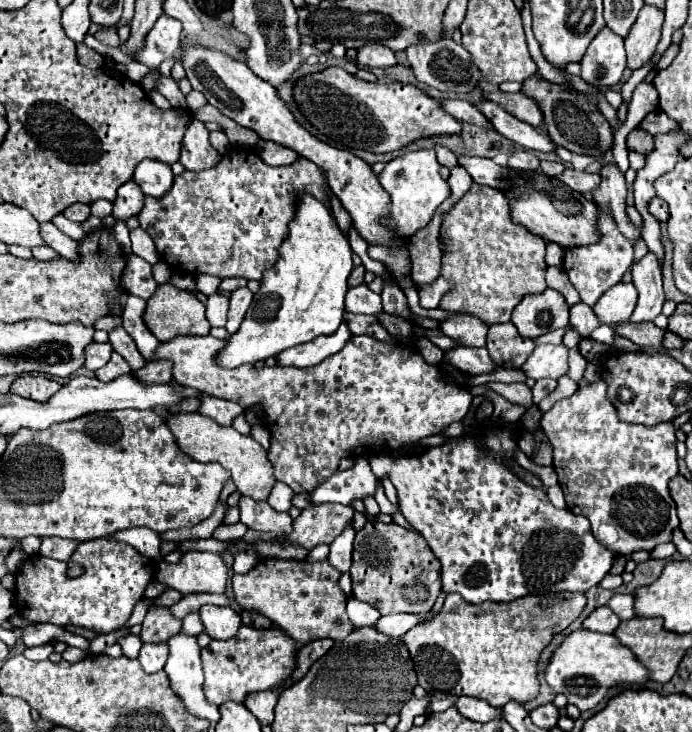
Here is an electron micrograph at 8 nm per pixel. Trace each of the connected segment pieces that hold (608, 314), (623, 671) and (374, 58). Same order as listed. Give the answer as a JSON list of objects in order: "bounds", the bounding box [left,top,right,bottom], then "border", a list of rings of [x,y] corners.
[{"bounds":[592,284,636,326],"border":[[[614,284],[600,300],[598,304],[592,308],[594,314],[598,316],[600,324],[608,324],[608,326],[616,326],[620,322],[628,322],[632,316],[632,310],[636,306],[636,288],[634,284]]]},{"bounds":[544,630,648,710],"border":[[[574,630],[572,634],[568,634],[552,652],[544,668],[544,676],[554,692],[564,694],[568,702],[578,706],[580,710],[594,708],[600,700],[606,698],[608,690],[620,682],[640,684],[648,680],[646,668],[626,646],[620,646],[612,634],[600,634],[592,630]]]},{"bounds":[356,44,396,68],"border":[[[364,44],[362,48],[358,48],[356,62],[358,66],[368,66],[368,68],[388,68],[396,64],[396,56],[384,44]]]}]

